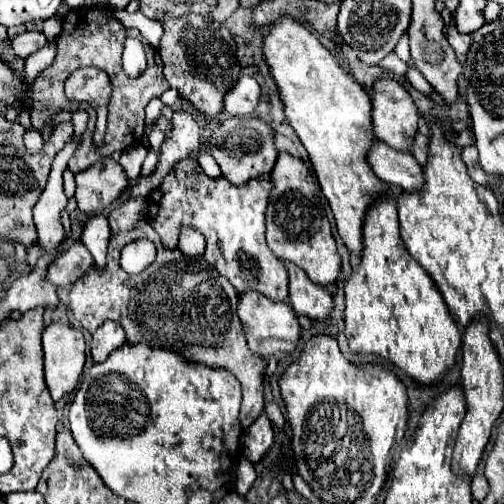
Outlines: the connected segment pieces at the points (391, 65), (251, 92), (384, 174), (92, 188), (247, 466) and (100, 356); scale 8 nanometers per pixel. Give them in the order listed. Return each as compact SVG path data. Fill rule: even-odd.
M395 52L387 54L387 56L379 62L379 66L381 66L385 72L395 74L395 76L405 76L405 72L407 72L407 68L409 68L405 62L401 62L401 60L397 58Z
M241 76L237 80L237 86L225 94L225 110L231 116L247 116L255 110L259 104L261 88L253 76Z
M377 138L369 148L367 162L375 176L391 186L397 184L403 190L415 190L423 186L421 166L415 162L415 158L409 152L395 150Z
M103 158L89 166L85 172L75 174L77 204L85 214L103 212L109 208L129 186L123 168L111 158Z
M241 456L237 462L237 468L235 468L235 492L239 496L245 496L249 492L249 488L253 486L255 478L257 478L257 474L255 474L253 464Z
M103 322L91 340L91 356L93 362L105 362L107 356L117 350L121 344L125 344L125 332L117 322Z

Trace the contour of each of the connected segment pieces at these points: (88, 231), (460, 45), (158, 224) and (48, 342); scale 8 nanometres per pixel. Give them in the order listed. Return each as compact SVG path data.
M103 214L99 216L91 216L85 226L83 226L83 236L81 242L87 246L87 250L91 252L91 256L95 260L99 260L99 266L105 264L105 254L107 254L107 242L111 236L111 228L109 222Z
M455 18L451 20L451 24L447 26L447 40L451 44L451 48L457 52L457 54L465 54L469 50L469 44L471 44L471 38L467 34L461 34L457 28L455 28Z
M197 158L177 162L163 184L149 194L147 222L169 250L177 246L177 226L189 224L207 236L205 260L233 282L237 290L257 290L275 302L287 300L287 270L265 242L265 208L273 184L267 178L253 178L245 186L233 186L225 178L209 178Z
M49 324L43 330L45 382L51 398L57 402L73 392L85 364L85 338L79 328L67 324Z

